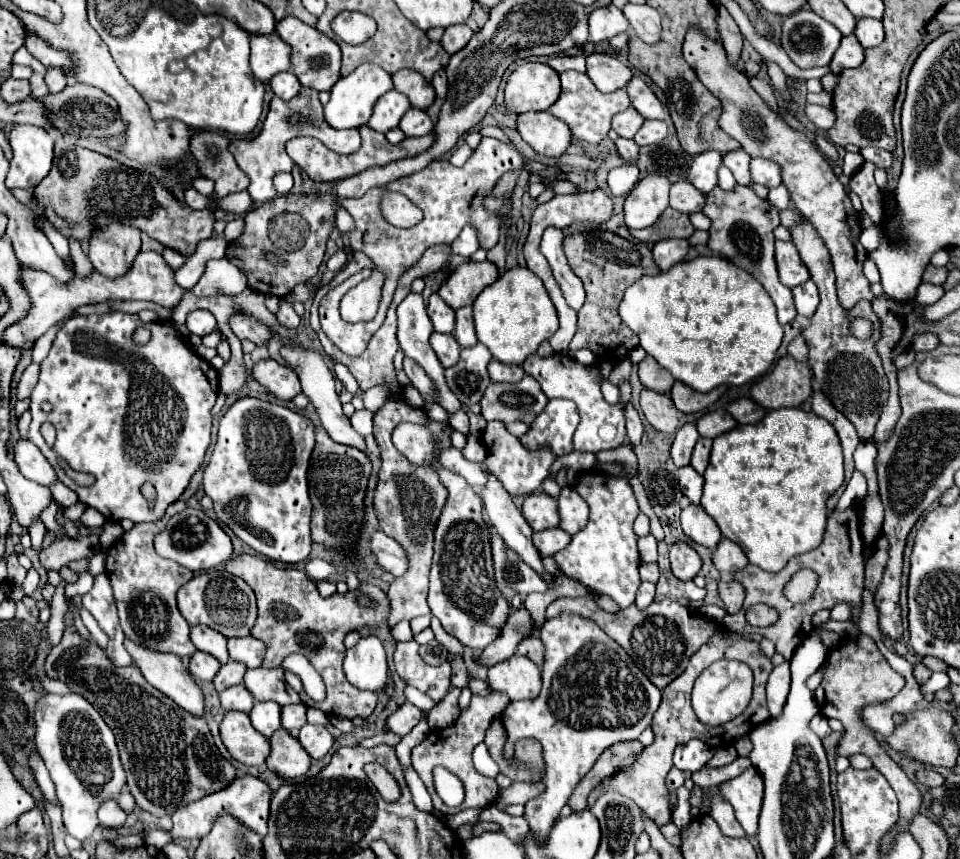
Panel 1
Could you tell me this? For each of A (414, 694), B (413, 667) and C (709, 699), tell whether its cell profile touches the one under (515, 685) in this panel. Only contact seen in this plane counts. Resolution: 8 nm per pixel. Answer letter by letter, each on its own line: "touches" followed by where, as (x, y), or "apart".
A: apart
B: apart
C: apart

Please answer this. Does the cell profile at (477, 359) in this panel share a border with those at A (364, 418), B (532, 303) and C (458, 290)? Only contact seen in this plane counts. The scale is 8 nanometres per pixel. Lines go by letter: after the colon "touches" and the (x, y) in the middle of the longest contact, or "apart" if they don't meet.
A: apart
B: touches (487, 348)
C: apart

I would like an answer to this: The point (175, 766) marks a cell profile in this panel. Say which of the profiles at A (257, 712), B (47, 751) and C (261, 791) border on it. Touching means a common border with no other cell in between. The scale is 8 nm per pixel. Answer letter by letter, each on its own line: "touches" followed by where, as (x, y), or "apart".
A: apart
B: touches (109, 728)
C: touches (205, 795)

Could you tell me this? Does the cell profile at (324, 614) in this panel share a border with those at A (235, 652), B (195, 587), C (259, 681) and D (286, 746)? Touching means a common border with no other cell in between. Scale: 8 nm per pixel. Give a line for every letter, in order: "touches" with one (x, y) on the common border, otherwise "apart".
A: touches (264, 645)
B: touches (251, 590)
C: touches (292, 688)
D: apart

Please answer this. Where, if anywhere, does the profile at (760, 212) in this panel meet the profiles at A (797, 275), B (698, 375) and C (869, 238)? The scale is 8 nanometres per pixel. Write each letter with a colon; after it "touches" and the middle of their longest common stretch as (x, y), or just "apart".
A: touches (777, 268)
B: touches (757, 280)
C: apart

